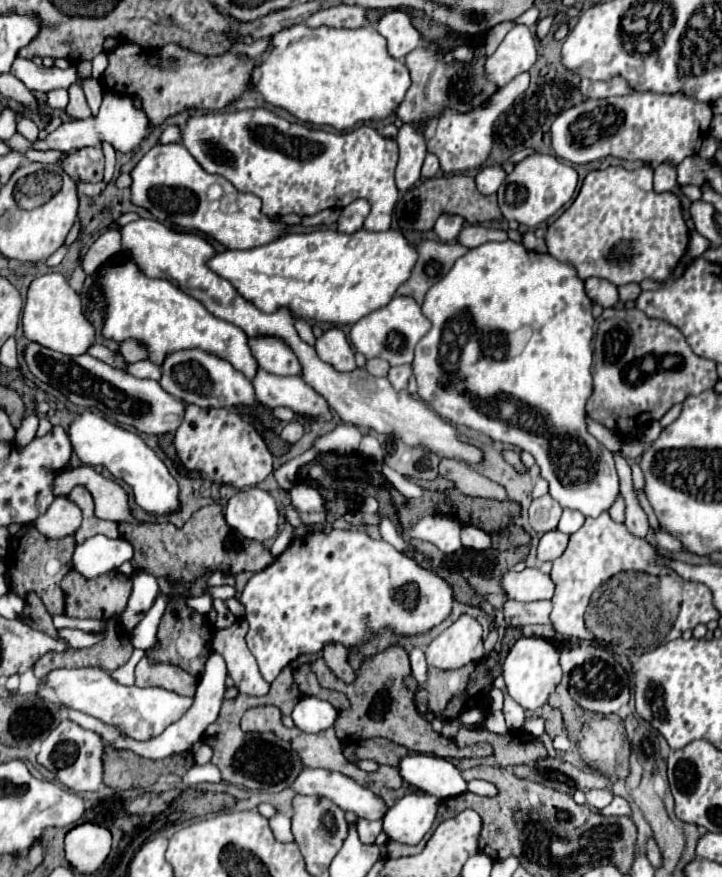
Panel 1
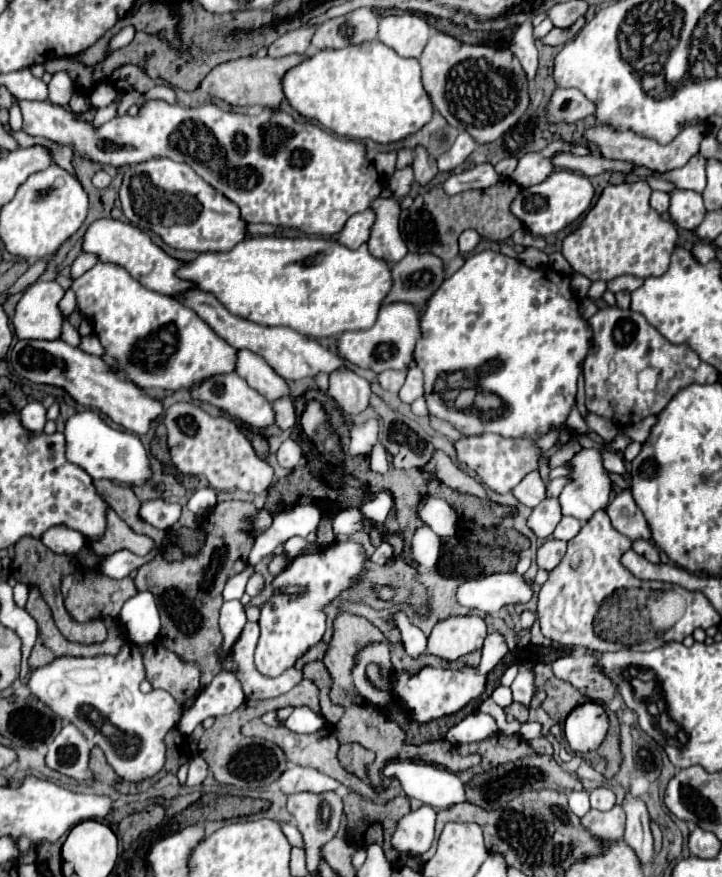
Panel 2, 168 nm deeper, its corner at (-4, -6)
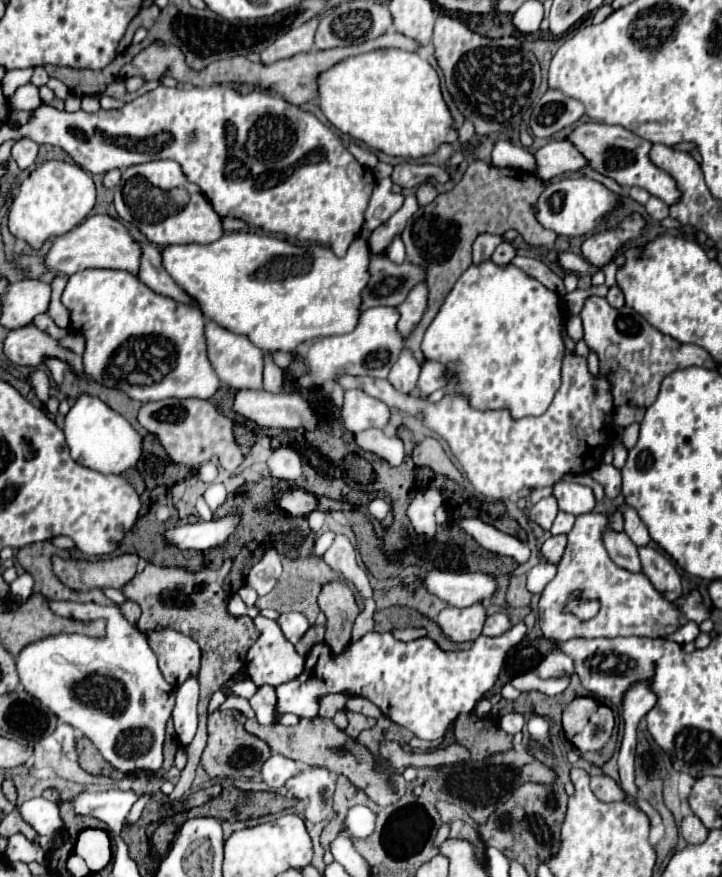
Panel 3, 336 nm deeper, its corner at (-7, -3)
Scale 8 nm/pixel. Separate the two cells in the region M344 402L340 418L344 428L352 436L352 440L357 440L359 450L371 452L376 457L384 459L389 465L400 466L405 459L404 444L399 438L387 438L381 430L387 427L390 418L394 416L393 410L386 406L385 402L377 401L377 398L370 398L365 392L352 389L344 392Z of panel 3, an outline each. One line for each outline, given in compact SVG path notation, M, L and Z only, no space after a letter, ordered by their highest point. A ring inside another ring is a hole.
M347 390L344 394L340 418L351 436L364 430L384 430L390 418L394 416L393 410L390 410L385 402L370 398L361 390Z
M379 429L364 430L352 436L352 440L357 440L359 450L371 452L394 467L400 466L405 459L403 442L399 438L387 438Z

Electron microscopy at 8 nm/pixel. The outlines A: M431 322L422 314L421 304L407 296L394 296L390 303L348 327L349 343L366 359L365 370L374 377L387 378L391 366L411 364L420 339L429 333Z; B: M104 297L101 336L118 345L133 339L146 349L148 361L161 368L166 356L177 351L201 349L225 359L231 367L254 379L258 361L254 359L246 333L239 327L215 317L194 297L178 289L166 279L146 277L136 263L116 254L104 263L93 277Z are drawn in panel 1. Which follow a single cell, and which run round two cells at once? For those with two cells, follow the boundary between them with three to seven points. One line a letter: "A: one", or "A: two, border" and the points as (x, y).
A: two, border (366, 360), (375, 357), (383, 358), (390, 366)
B: one

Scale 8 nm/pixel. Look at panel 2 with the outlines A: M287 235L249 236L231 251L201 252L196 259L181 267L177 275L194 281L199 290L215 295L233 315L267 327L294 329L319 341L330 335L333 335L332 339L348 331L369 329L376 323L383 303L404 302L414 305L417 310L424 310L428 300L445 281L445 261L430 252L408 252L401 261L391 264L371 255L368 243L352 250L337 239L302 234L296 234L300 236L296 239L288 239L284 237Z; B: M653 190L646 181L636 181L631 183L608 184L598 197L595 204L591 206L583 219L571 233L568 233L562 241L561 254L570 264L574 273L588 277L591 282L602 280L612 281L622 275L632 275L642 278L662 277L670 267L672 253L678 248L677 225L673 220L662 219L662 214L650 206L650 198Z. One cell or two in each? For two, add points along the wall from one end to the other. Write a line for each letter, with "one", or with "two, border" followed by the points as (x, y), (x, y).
A: two, border (391, 264), (392, 284), (391, 289), (383, 298), (384, 302)
B: one

